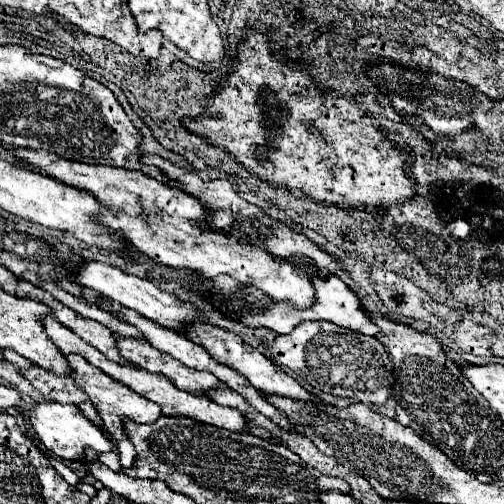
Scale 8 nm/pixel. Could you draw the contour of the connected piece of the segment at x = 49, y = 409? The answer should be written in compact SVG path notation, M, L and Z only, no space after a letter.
M56 401L40 403L32 409L30 423L32 423L34 435L38 437L38 441L44 443L44 447L60 459L82 461L88 449L92 449L96 453L108 453L108 451L114 451L118 447L116 439L104 427L92 423L76 405L62 405Z

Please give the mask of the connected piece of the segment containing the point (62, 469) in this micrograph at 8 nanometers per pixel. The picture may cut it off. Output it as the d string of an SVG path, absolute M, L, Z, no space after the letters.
M43 453L50 461L51 465L62 475L62 477L72 486L76 486L79 482L83 481L83 478L81 476L78 476L70 470L68 467L66 467L64 464L60 464L60 461L54 457L47 456L45 453Z

